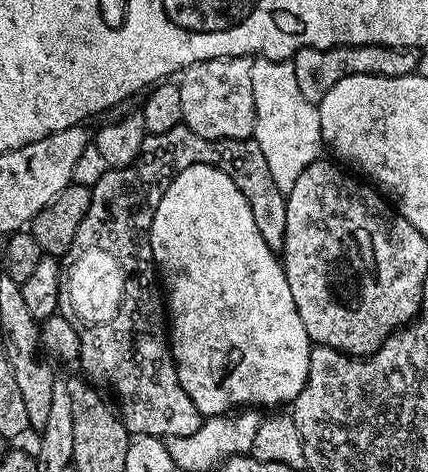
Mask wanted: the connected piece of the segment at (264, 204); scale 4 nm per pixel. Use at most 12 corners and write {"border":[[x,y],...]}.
{"border":[[182,124],[109,168],[60,259],[79,365],[133,436],[203,421],[149,235],[183,168],[231,176],[272,250],[285,195],[253,137]]}

